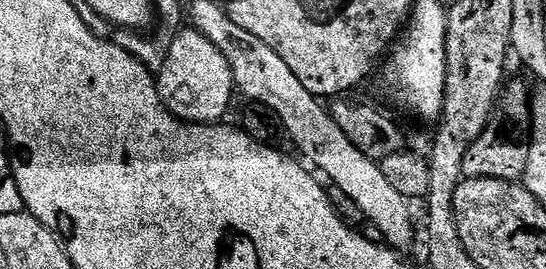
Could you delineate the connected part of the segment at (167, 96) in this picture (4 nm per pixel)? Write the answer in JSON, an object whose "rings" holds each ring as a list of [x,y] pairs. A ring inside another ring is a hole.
{"rings":[[[191,26],[181,29],[171,40],[164,66],[157,75],[157,86],[164,106],[180,121],[192,122],[196,125],[215,125],[223,121],[233,96],[236,96],[233,69],[230,68],[226,56],[211,44],[206,36],[202,36]]]}

